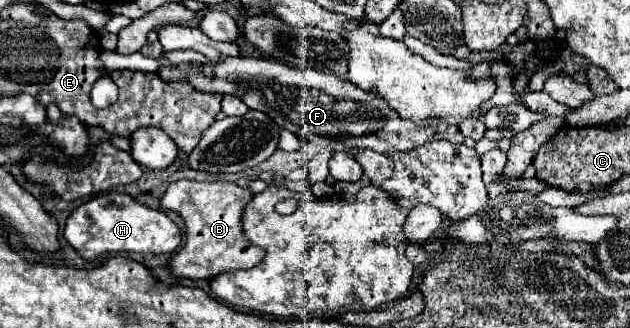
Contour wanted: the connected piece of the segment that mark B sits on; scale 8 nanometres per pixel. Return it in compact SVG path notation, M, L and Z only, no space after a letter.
M180 179L168 185L160 199L164 211L174 211L186 223L186 245L166 261L166 271L174 277L186 279L210 279L218 273L230 269L250 269L258 265L264 257L260 247L252 247L242 237L242 207L252 199L252 193L236 183L216 181L198 183L190 179Z

